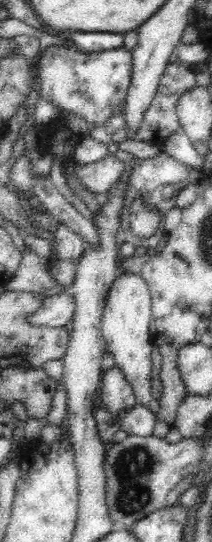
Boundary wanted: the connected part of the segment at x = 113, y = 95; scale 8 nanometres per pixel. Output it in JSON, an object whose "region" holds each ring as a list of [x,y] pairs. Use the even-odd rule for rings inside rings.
{"region":[[[50,45],[41,49],[33,63],[36,76],[37,89],[41,96],[51,102],[56,109],[60,108],[65,114],[76,114],[83,117],[88,125],[104,126],[107,120],[116,123],[118,130],[112,134],[112,142],[119,143],[127,139],[123,117],[123,102],[129,90],[131,72],[133,70],[132,51],[127,51],[124,46],[103,52],[83,52],[77,48]]]}

